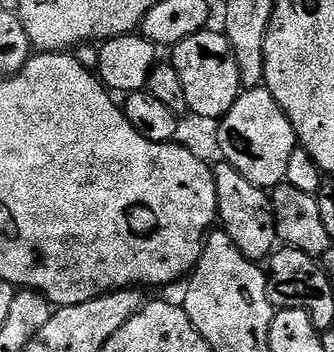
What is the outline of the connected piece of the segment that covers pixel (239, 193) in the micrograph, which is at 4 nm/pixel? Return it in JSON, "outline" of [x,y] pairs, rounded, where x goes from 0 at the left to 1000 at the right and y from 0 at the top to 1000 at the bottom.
{"outline":[[[671,457],[653,466],[638,474],[638,511],[659,653],[674,656],[692,685],[704,685],[728,730],[760,741],[802,739],[835,690],[808,545],[790,531],[751,526],[751,514],[740,514],[740,503],[728,503],[704,469]]]}

